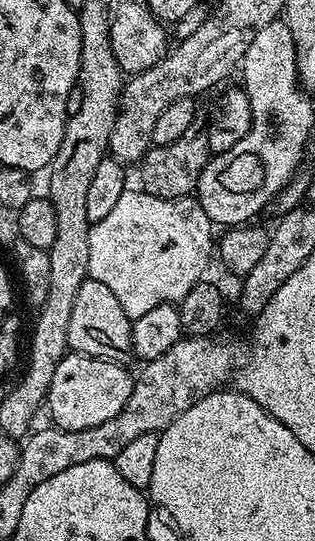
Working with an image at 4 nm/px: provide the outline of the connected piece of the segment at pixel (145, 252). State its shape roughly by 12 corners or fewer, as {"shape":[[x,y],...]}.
{"shape":[[126,188],[89,230],[88,280],[130,319],[215,257],[192,196]]}

